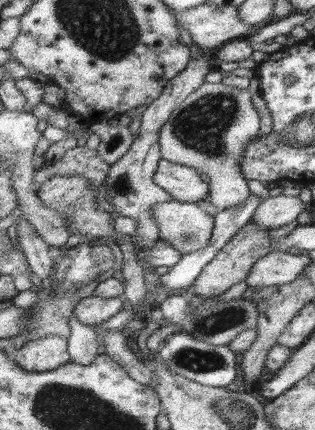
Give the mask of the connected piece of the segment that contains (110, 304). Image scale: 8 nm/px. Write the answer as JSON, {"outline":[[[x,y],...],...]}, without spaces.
{"outline":[[[93,294],[78,302],[74,308],[74,315],[81,325],[93,327],[107,322],[121,309],[123,309],[121,297],[105,299]]]}

